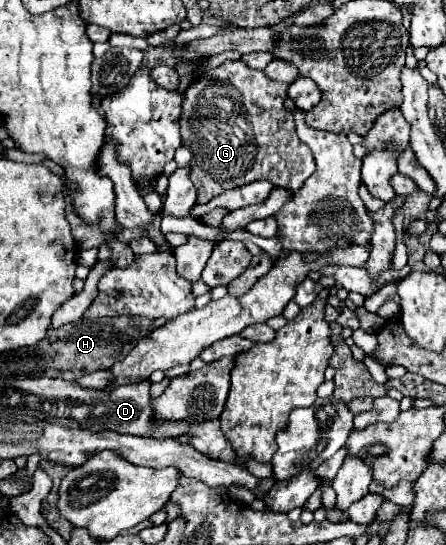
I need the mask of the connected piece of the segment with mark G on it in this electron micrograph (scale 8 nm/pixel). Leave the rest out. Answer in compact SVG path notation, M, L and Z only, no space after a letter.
M227 60L221 66L209 70L209 74L201 74L195 82L189 84L189 88L183 92L179 124L181 124L183 146L189 148L193 154L189 178L199 192L197 204L205 204L229 188L257 180L257 178L241 178L241 176L259 176L259 178L263 176L273 186L295 192L313 174L315 170L313 154L309 146L305 146L297 138L293 114L283 106L287 98L287 86L289 84L281 84L265 78L261 70L253 70L245 66L241 60L237 62Z

